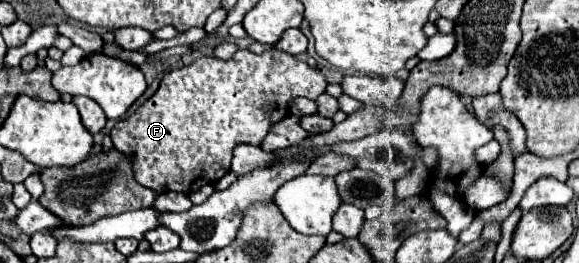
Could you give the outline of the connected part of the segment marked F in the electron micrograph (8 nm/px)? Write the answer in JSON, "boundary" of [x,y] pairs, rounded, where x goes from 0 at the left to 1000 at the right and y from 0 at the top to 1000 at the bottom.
{"boundary":[[[478,179],[458,194],[454,209],[440,209],[427,186],[409,194],[392,232],[347,217],[323,255],[288,278],[264,369],[257,369],[226,445],[199,468],[192,490],[192,536],[206,582],[226,597],[230,665],[240,703],[264,719],[271,741],[288,726],[330,741],[351,703],[368,703],[392,665],[402,567],[413,544],[451,551],[458,513],[468,498],[468,475],[499,437],[506,376],[530,369],[544,384],[561,354],[561,331],[565,308],[551,262],[534,255],[527,232],[516,232]]]}

